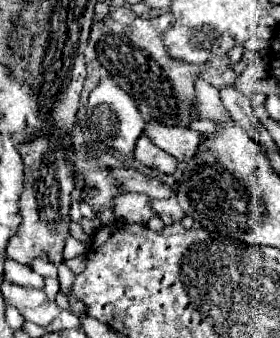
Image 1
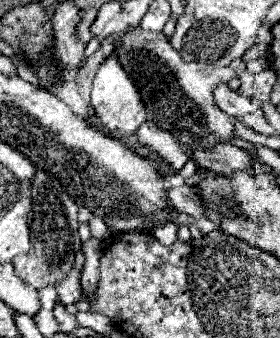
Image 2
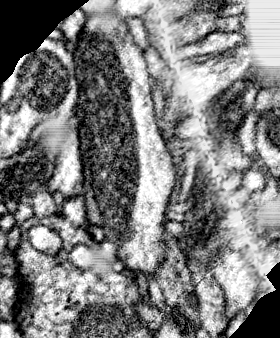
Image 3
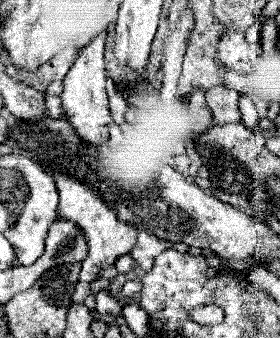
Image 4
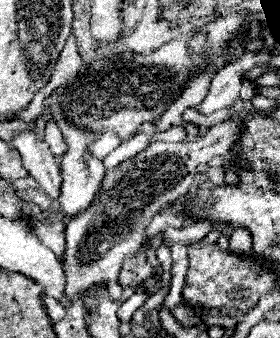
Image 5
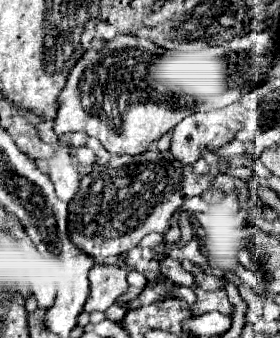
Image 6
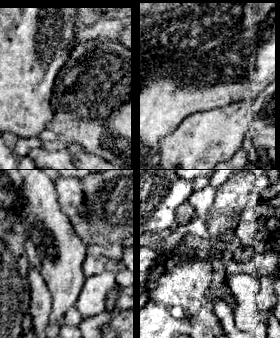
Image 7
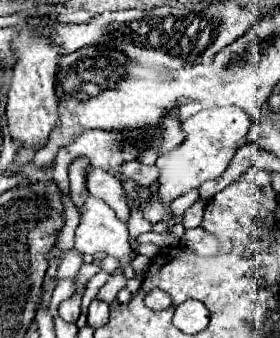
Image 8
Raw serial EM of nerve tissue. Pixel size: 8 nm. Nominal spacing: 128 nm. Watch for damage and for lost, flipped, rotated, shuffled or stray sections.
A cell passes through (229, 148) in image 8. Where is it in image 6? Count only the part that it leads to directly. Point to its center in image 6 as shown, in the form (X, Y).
(197, 134)

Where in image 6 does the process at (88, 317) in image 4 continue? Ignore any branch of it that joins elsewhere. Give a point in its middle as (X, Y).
(13, 179)

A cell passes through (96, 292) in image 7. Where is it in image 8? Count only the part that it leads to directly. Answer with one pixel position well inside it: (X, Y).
(99, 313)

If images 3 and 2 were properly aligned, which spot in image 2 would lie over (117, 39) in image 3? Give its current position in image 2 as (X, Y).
(18, 101)

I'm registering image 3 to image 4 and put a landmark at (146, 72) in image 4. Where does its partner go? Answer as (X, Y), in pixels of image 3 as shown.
(211, 106)

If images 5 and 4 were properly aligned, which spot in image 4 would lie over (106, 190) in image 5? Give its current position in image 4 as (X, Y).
(102, 182)

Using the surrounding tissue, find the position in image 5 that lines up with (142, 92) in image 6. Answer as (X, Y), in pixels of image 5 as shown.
(124, 94)

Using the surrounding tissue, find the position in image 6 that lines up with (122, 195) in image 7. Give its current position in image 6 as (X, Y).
(130, 195)

